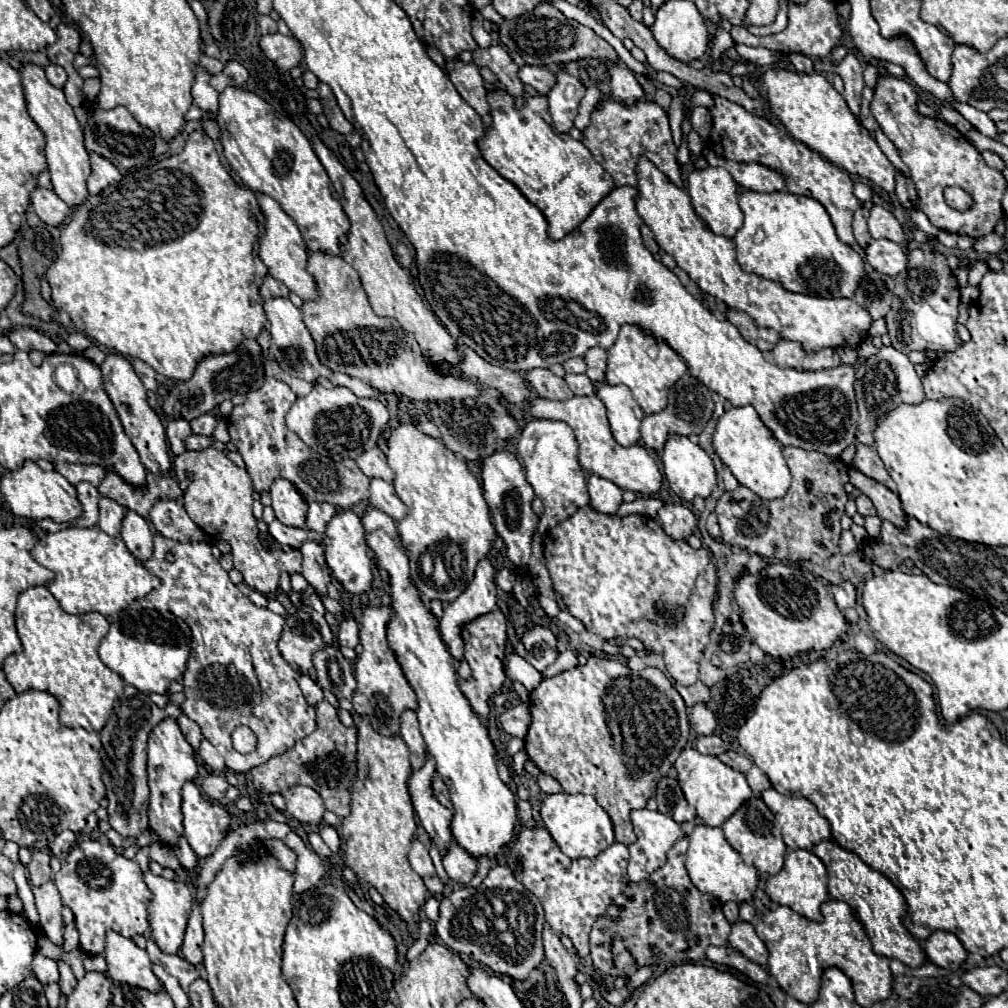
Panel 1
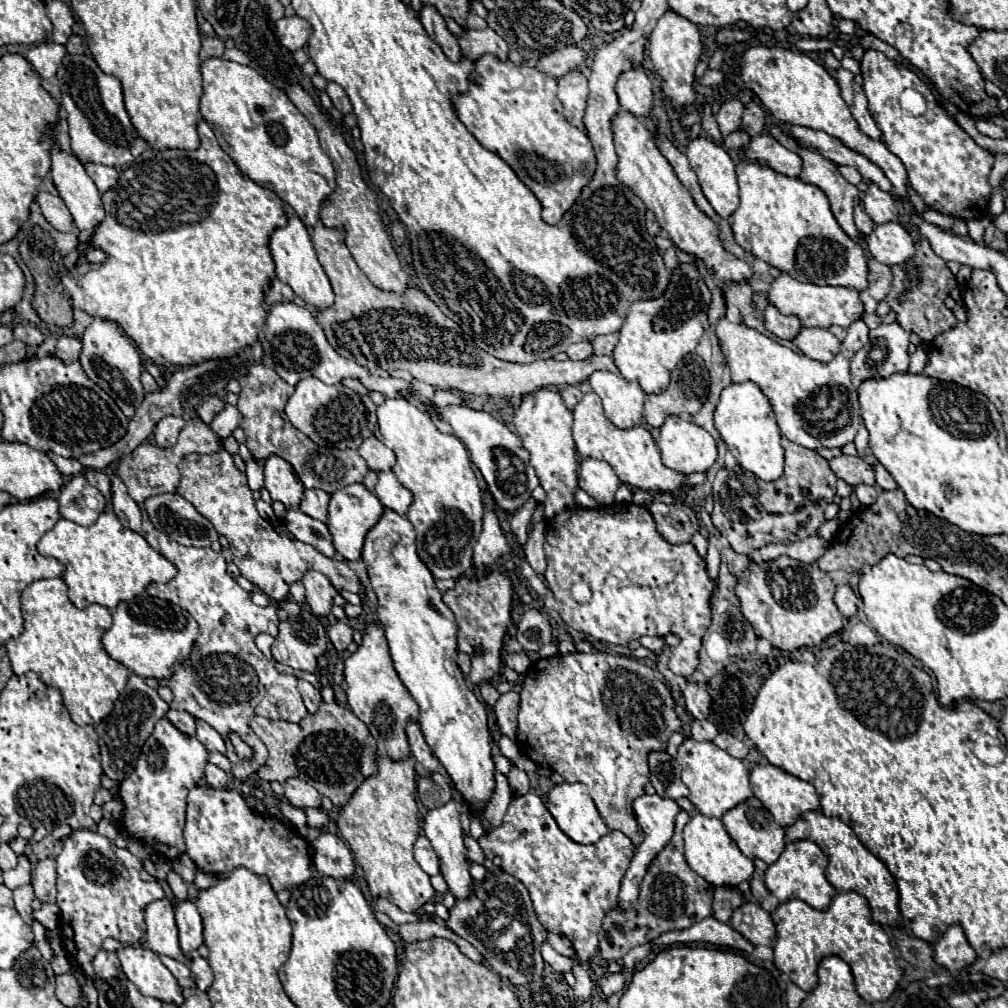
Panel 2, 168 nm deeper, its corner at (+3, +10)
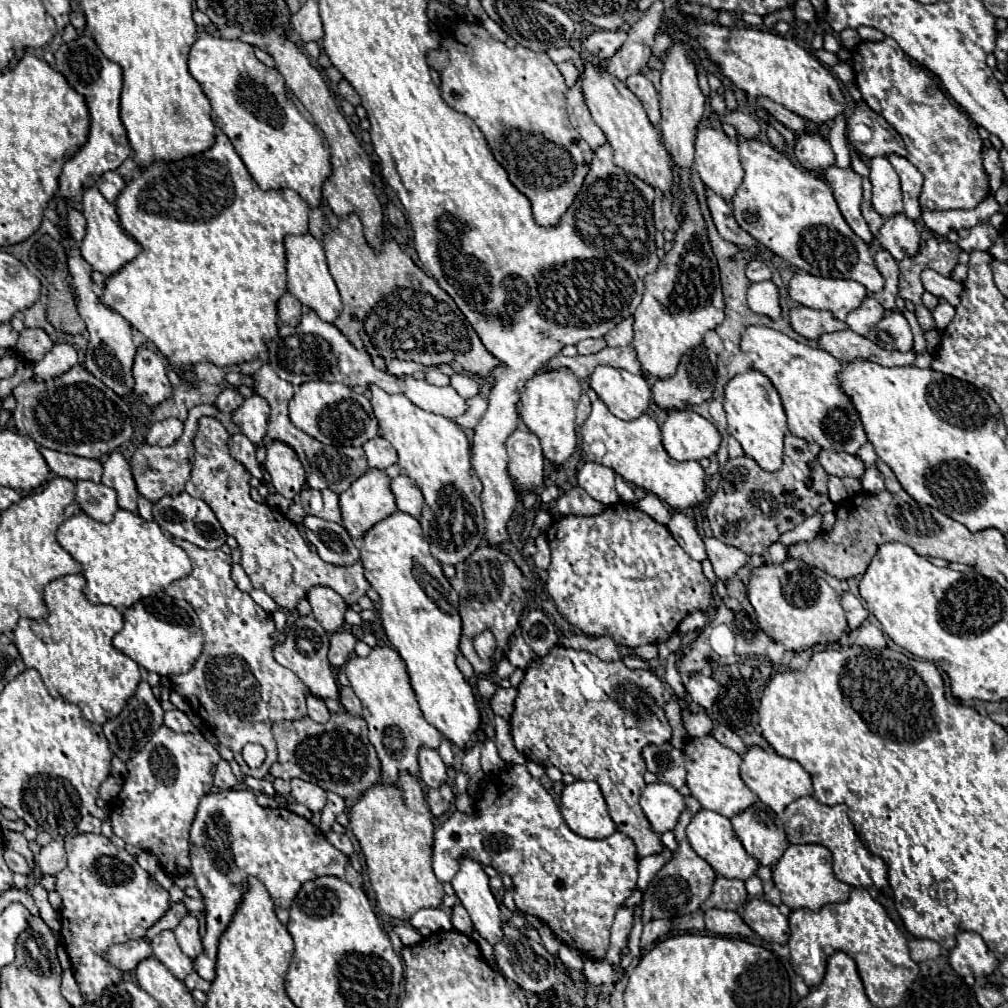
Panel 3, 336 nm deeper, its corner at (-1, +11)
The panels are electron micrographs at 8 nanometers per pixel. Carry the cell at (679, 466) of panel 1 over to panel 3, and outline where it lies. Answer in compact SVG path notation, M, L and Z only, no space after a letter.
M691 409L669 411L663 427L663 447L675 461L713 457L721 443L717 427Z

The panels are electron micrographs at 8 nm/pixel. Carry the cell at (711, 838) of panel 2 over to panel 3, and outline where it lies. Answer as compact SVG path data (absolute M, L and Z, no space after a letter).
M701 809L699 813L695 813L695 817L691 819L691 823L687 825L687 839L689 839L691 847L695 849L695 853L699 857L703 857L723 877L745 881L751 875L755 875L755 871L759 867L759 863L743 849L741 841L735 837L731 821L727 817L715 813L715 811Z

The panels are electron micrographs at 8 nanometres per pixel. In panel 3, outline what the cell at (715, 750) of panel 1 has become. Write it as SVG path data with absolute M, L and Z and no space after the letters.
M683 711L681 713L681 719L683 719L683 725L687 729L687 733L691 737L703 737L703 735L709 735L711 733L711 719L707 717L707 713L691 713L691 711Z

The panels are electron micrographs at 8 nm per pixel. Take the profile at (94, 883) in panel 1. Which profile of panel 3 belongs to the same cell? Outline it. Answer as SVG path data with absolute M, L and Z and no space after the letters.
M77 833L73 837L67 837L65 851L67 851L67 867L57 873L57 893L63 897L63 907L59 911L63 937L61 943L71 959L81 995L85 1003L91 1005L103 995L105 987L123 979L123 971L107 961L109 947L125 943L129 939L145 937L145 931L151 925L155 925L169 909L169 893L155 879L151 879L151 875L145 869L139 867L133 855L129 855L125 849L117 849L105 835Z

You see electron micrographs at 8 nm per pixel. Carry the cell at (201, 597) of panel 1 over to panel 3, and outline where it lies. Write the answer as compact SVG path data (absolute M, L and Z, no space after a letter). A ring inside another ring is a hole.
M181 539L173 541L189 555L193 571L189 577L173 581L167 587L167 593L191 603L201 621L205 647L193 669L185 675L173 675L171 685L191 705L193 713L205 721L205 725L229 739L233 757L243 773L259 779L267 777L269 767L277 759L271 725L303 719L307 715L305 685L295 677L295 673L275 661L273 647L277 641L271 637L275 623L271 615L249 597L249 593L239 591L231 581L231 557L221 549L209 551ZM247 743L259 743L267 751L259 769L249 769L241 757Z

